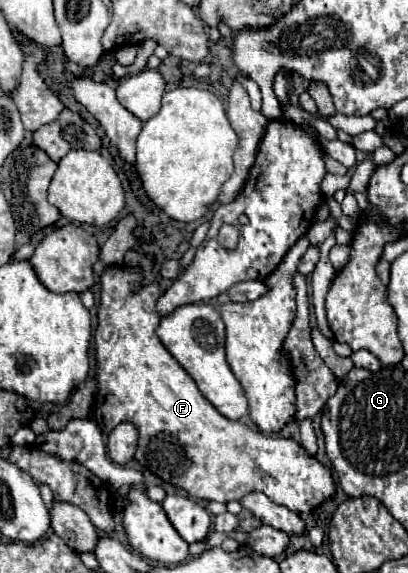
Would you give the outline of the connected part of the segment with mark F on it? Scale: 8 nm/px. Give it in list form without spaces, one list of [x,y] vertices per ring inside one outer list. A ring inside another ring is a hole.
[[[110,266],[102,274],[102,298],[98,308],[98,328],[94,334],[98,394],[90,412],[90,418],[98,422],[98,428],[104,434],[110,434],[120,422],[138,426],[138,448],[134,452],[134,460],[164,482],[176,486],[178,490],[184,490],[196,500],[216,500],[228,504],[232,500],[242,500],[250,492],[262,492],[274,504],[286,506],[296,514],[308,514],[318,504],[328,500],[336,490],[332,472],[316,458],[310,458],[298,442],[290,438],[268,436],[250,430],[238,420],[228,420],[200,394],[196,382],[172,358],[172,354],[156,336],[156,328],[160,324],[160,314],[156,310],[158,296],[158,284],[150,284],[144,288],[140,286],[138,270]]]

